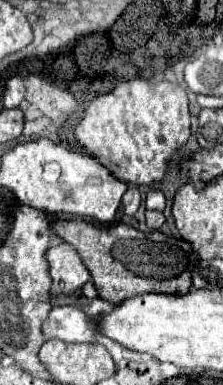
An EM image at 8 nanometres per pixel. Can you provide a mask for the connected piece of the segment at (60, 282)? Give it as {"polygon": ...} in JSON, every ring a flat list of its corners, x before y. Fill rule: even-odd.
{"polygon":[[60,243,46,251,46,259,50,265,52,277,52,295,66,295,82,289,86,281,90,281,90,271,80,261,76,249,68,243]]}

